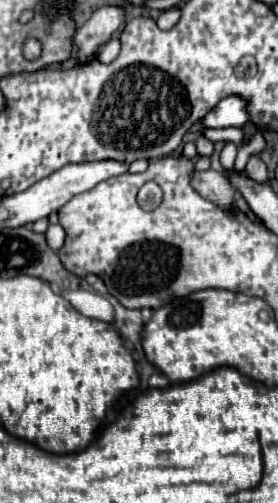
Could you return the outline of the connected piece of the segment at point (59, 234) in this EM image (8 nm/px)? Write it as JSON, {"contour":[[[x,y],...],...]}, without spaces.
{"contour":[[[49,225],[47,233],[45,233],[45,239],[47,239],[47,245],[53,251],[57,251],[63,245],[63,241],[65,241],[65,231],[59,225]]]}

